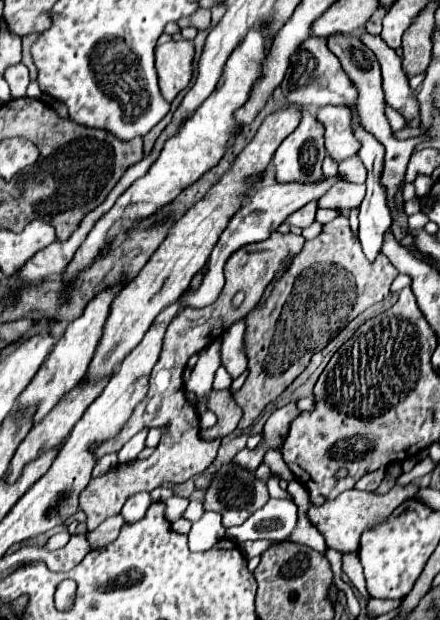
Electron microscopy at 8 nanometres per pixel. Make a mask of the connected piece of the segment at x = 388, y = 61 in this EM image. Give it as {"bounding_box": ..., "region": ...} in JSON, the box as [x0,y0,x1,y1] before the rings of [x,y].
{"bounding_box":[359,32,419,120],"region":[[[363,32],[359,36],[363,44],[373,50],[381,64],[383,72],[383,90],[385,90],[385,100],[391,104],[395,110],[399,110],[407,120],[413,120],[415,114],[419,114],[419,106],[415,102],[415,94],[409,88],[409,78],[401,70],[401,58],[391,50],[381,36],[373,36],[369,32]]]}

